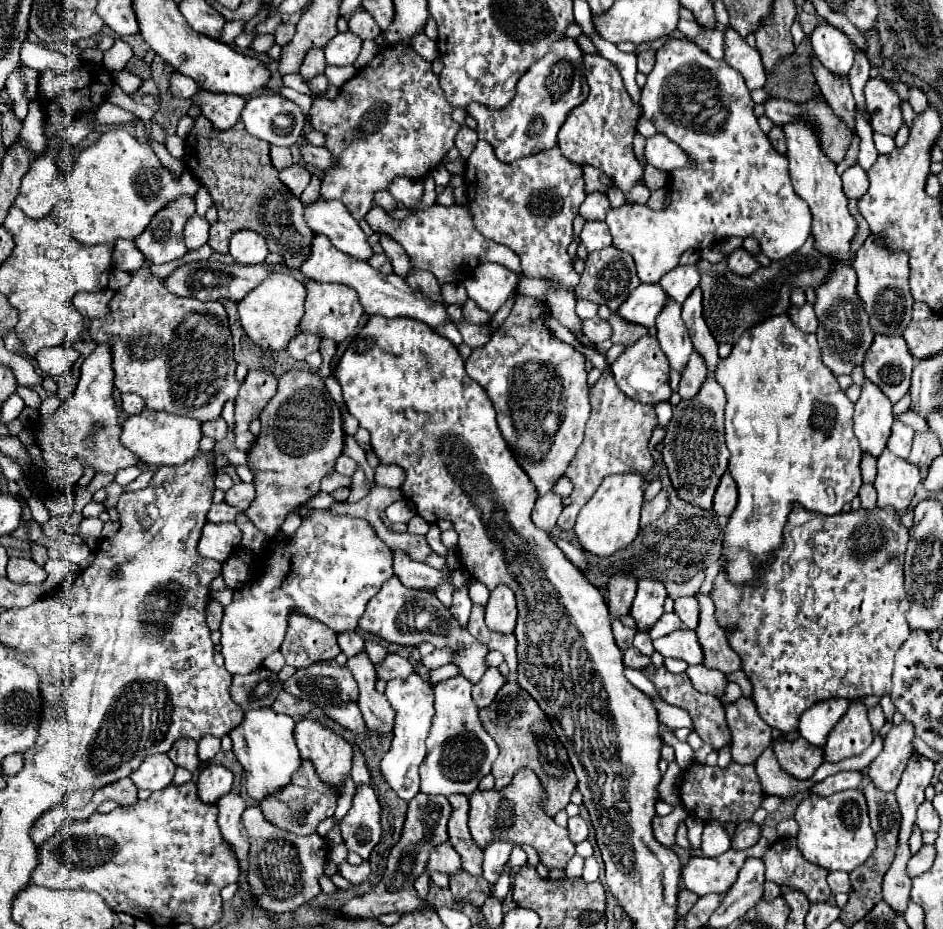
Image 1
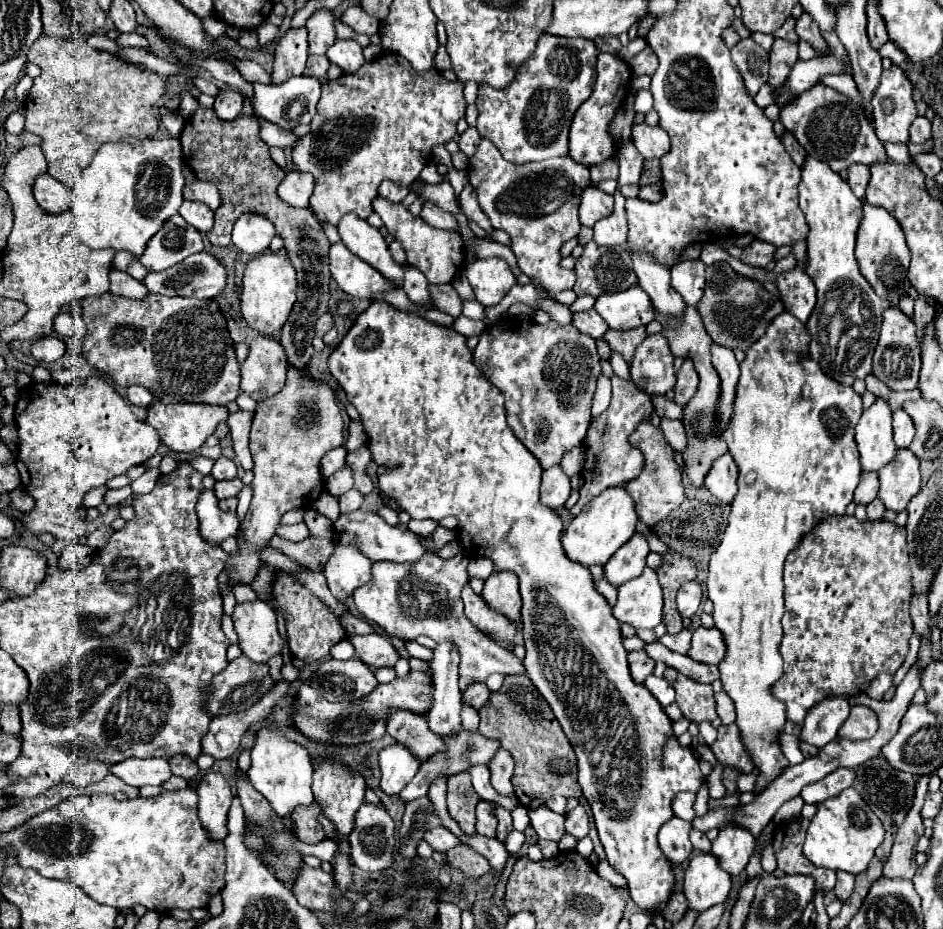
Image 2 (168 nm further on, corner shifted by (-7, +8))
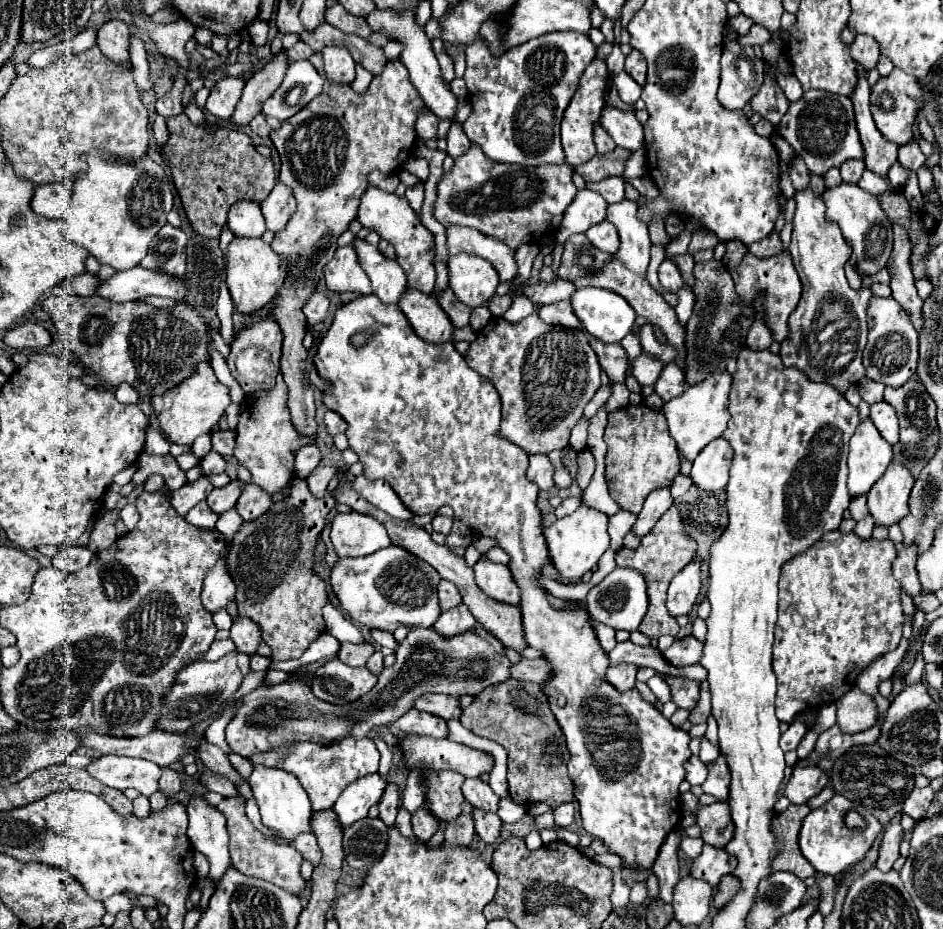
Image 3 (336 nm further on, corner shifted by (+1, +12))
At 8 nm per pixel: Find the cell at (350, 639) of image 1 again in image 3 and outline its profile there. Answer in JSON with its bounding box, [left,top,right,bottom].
[338,642,374,666]

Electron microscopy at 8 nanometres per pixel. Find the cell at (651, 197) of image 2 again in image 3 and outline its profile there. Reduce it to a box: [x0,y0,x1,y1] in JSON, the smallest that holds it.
[606,200,652,278]

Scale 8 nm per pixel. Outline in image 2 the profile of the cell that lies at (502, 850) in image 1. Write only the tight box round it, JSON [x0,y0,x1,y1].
[494,806,512,842]

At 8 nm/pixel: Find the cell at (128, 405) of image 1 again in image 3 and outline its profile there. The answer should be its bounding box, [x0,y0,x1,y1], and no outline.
[116,384,138,404]

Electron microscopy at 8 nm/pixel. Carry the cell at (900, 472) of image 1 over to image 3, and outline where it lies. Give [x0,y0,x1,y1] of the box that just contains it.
[868,462,914,526]

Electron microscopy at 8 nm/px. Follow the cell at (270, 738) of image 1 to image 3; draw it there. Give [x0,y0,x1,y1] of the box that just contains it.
[248,764,312,842]

